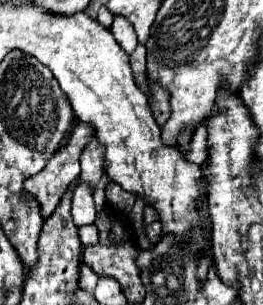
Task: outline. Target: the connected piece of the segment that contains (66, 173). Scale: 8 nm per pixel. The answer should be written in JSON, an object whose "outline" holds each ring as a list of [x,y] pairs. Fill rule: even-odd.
{"outline":[[[79,123],[79,125],[75,127],[75,131],[73,131],[69,143],[67,143],[63,149],[59,149],[59,151],[47,161],[45,169],[43,169],[41,173],[29,177],[29,179],[23,183],[25,193],[29,193],[31,197],[37,199],[37,203],[39,203],[39,207],[41,207],[41,215],[43,215],[43,219],[47,219],[47,217],[55,211],[55,207],[59,205],[63,193],[65,193],[67,187],[71,185],[71,181],[75,181],[75,179],[79,177],[79,173],[81,173],[79,157],[81,157],[81,151],[85,149],[85,145],[93,139],[93,133],[95,133],[93,125],[89,125],[89,123]]]}

